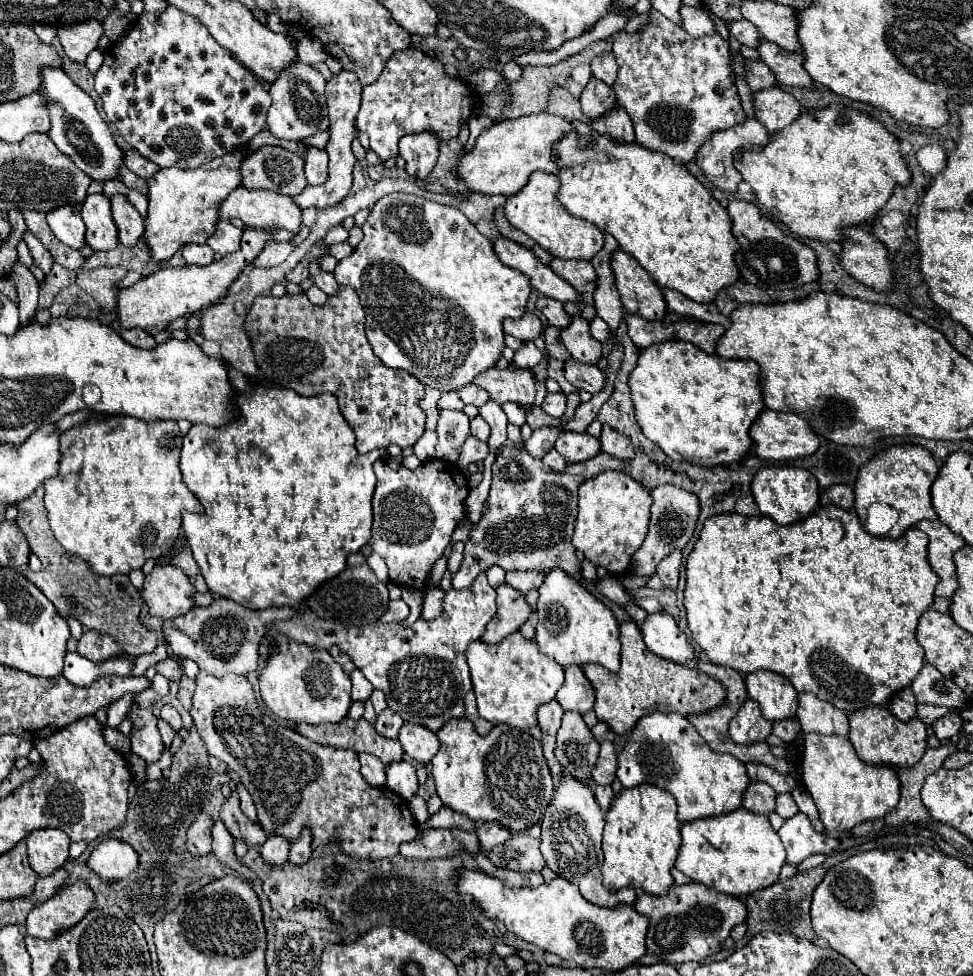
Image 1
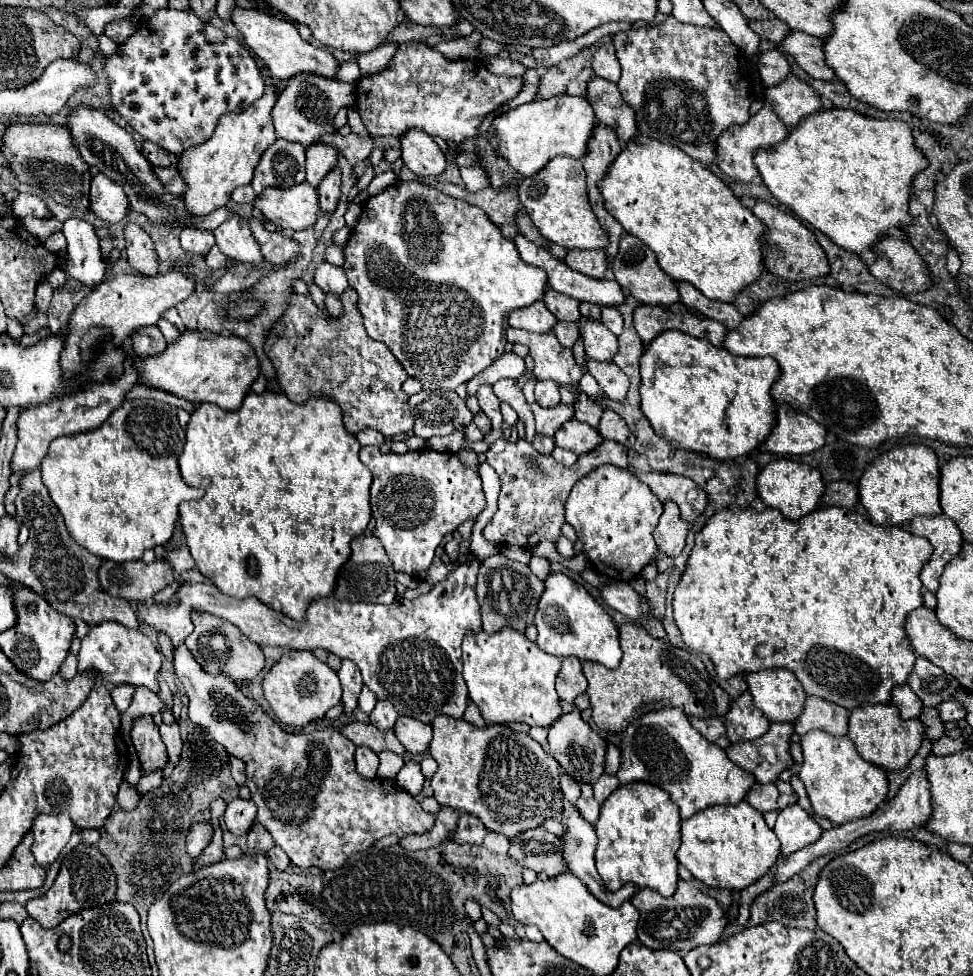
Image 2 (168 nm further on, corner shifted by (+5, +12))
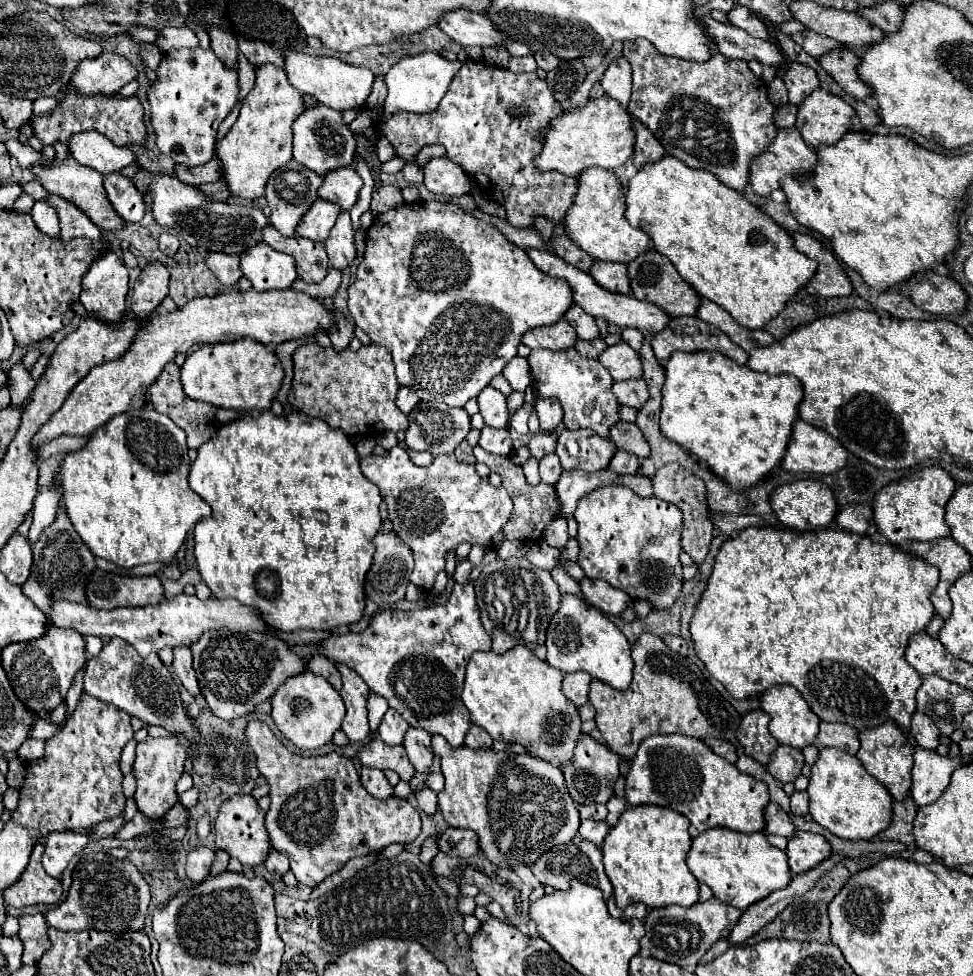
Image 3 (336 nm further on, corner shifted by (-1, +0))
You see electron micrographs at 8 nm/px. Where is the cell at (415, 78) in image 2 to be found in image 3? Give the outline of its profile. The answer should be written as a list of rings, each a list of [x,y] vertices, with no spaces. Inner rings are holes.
[[[464,62],[458,74],[452,78],[446,96],[440,100],[434,112],[398,112],[382,126],[382,130],[396,148],[396,156],[400,156],[404,162],[414,162],[414,156],[426,144],[442,144],[446,148],[446,158],[462,166],[462,170],[468,172],[468,176],[478,184],[482,194],[488,192],[496,202],[500,202],[506,208],[506,220],[514,228],[532,228],[536,216],[544,216],[556,224],[564,224],[564,216],[568,208],[574,204],[578,188],[576,178],[564,176],[560,172],[540,172],[532,164],[532,158],[536,158],[536,152],[540,152],[540,132],[546,132],[550,120],[562,114],[564,110],[560,102],[554,100],[548,84],[534,72],[514,74],[510,70],[490,66],[486,62]]]

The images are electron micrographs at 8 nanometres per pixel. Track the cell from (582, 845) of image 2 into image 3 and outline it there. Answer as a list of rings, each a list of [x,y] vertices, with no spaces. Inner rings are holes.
[[[632,904],[632,906],[628,906],[626,910],[622,910],[622,914],[624,914],[624,918],[626,918],[626,920],[628,920],[628,918],[644,920],[644,918],[646,918],[646,914],[648,914],[648,908],[646,908],[644,904]]]

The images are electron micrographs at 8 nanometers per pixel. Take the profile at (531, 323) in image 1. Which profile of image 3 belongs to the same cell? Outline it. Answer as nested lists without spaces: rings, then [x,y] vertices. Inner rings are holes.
[[[560,320],[552,326],[540,326],[532,328],[524,334],[522,342],[528,348],[548,348],[548,350],[568,350],[576,344],[576,330],[566,322]]]

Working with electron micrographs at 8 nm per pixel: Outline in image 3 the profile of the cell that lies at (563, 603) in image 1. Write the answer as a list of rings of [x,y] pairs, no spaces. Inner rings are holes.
[[[562,596],[560,608],[552,616],[546,632],[546,648],[546,662],[564,674],[582,670],[616,690],[626,690],[632,682],[634,664],[630,658],[630,642],[612,620],[608,620],[600,610],[580,600],[580,596]]]

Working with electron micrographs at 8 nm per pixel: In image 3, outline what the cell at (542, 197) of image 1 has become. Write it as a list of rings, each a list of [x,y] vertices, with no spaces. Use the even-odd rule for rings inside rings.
[[[588,168],[578,176],[578,194],[574,198],[574,206],[566,214],[566,234],[592,258],[608,260],[608,262],[632,262],[636,256],[648,252],[652,242],[646,232],[634,228],[624,218],[626,210],[626,184],[614,172],[606,168]]]

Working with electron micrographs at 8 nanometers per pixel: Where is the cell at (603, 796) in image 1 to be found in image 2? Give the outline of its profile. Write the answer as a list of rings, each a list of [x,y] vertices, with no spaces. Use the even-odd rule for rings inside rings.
[[[582,784],[582,794],[580,794],[578,802],[576,802],[576,808],[580,810],[580,814],[582,814],[586,820],[596,822],[598,812],[600,812],[600,804],[596,802],[594,792],[592,792],[592,786],[590,786],[590,784],[586,784],[586,786]]]

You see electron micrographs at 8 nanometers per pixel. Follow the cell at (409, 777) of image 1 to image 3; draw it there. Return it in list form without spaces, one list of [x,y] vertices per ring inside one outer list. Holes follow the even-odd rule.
[[[424,788],[422,792],[418,792],[418,794],[416,794],[416,800],[418,800],[420,810],[424,810],[428,816],[434,816],[434,814],[436,814],[436,810],[438,810],[436,792],[432,792],[430,788]]]

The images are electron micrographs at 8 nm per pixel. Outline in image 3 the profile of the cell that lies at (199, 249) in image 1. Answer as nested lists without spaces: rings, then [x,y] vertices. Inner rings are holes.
[[[208,252],[208,256],[206,256],[206,266],[226,286],[238,284],[238,280],[242,278],[242,272],[240,272],[240,264],[238,262],[240,262],[238,256],[224,254],[224,252]]]

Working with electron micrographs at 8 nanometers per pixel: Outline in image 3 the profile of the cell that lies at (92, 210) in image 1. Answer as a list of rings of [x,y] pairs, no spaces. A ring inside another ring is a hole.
[[[118,172],[104,176],[104,188],[108,192],[108,198],[114,206],[114,210],[126,220],[126,222],[140,222],[144,218],[146,206],[144,196],[132,184],[132,178],[126,178]]]

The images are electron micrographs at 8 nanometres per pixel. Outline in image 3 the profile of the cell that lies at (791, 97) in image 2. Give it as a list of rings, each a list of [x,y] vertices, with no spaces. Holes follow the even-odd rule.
[[[814,90],[808,100],[798,106],[796,128],[802,132],[804,142],[810,148],[820,144],[836,144],[846,132],[852,130],[852,118],[856,110],[842,98]]]

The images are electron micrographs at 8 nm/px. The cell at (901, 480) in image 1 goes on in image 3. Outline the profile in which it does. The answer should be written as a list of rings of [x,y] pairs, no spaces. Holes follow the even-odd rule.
[[[938,466],[924,468],[898,482],[892,482],[882,488],[882,492],[876,496],[872,504],[876,526],[890,540],[890,544],[904,544],[912,540],[930,542],[936,538],[950,536],[950,528],[944,520],[944,512],[954,490],[956,490],[956,482],[950,478],[948,472],[944,472]]]

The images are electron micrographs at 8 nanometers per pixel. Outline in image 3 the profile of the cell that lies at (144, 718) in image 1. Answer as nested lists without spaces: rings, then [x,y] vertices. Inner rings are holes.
[[[174,736],[146,738],[142,744],[136,746],[136,758],[132,764],[132,774],[136,778],[134,802],[146,818],[160,820],[178,802],[176,782],[184,772],[184,762],[186,762],[186,750]]]

